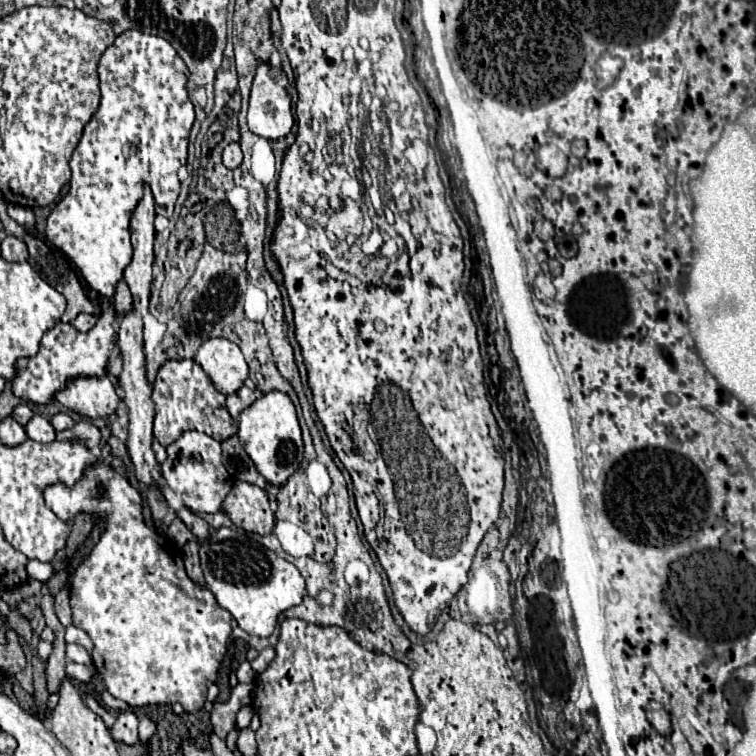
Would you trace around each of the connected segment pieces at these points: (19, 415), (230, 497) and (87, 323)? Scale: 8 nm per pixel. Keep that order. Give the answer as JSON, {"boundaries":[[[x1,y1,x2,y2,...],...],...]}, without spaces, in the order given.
{"boundaries":[[[16,405,14,409,12,409,12,415,10,415,12,419,16,419,20,425,26,425,28,421,30,421,30,417,32,417,32,409,28,407,28,405]],[[236,481,222,501,222,511,244,531,270,535,274,529,274,511,270,509,266,493,258,485]],[[80,313,74,321,71,322,78,331,90,331,94,325,96,325,96,317,94,315,86,315,86,313]]]}

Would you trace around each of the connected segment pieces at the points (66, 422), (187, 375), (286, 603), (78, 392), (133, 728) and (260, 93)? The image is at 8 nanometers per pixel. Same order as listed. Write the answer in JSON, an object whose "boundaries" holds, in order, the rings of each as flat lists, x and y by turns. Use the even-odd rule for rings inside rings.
{"boundaries":[[[56,413,56,415,52,417,52,425,54,425,56,431,66,431,66,429,74,427,74,421,72,421,72,417,66,415,66,413]],[[174,359,166,361,152,383,152,401,156,407,154,417,154,437,160,445,170,445,189,430,202,431,216,441,224,441,238,431,238,425,232,421,226,411,226,397,216,391,210,377,202,371,202,367,192,359]],[[226,527,212,531,210,537,200,543,200,565,216,603,232,613,246,633,256,637,270,637,276,629,278,615,300,605,306,591,304,577,296,565,278,557,256,539,250,539,244,531,232,531]],[[108,377,74,379,56,395,56,399,66,409,90,419,104,419,112,415,120,403,116,387]],[[132,711,120,713,110,733,114,741,124,741,126,745,138,743,138,717]],[[258,63,256,75,252,81,250,103,248,103,248,127,252,133,266,137,266,139,280,139,286,137,294,125,294,117,290,111,290,95,288,95,288,79,282,67,272,67,270,63]]]}

